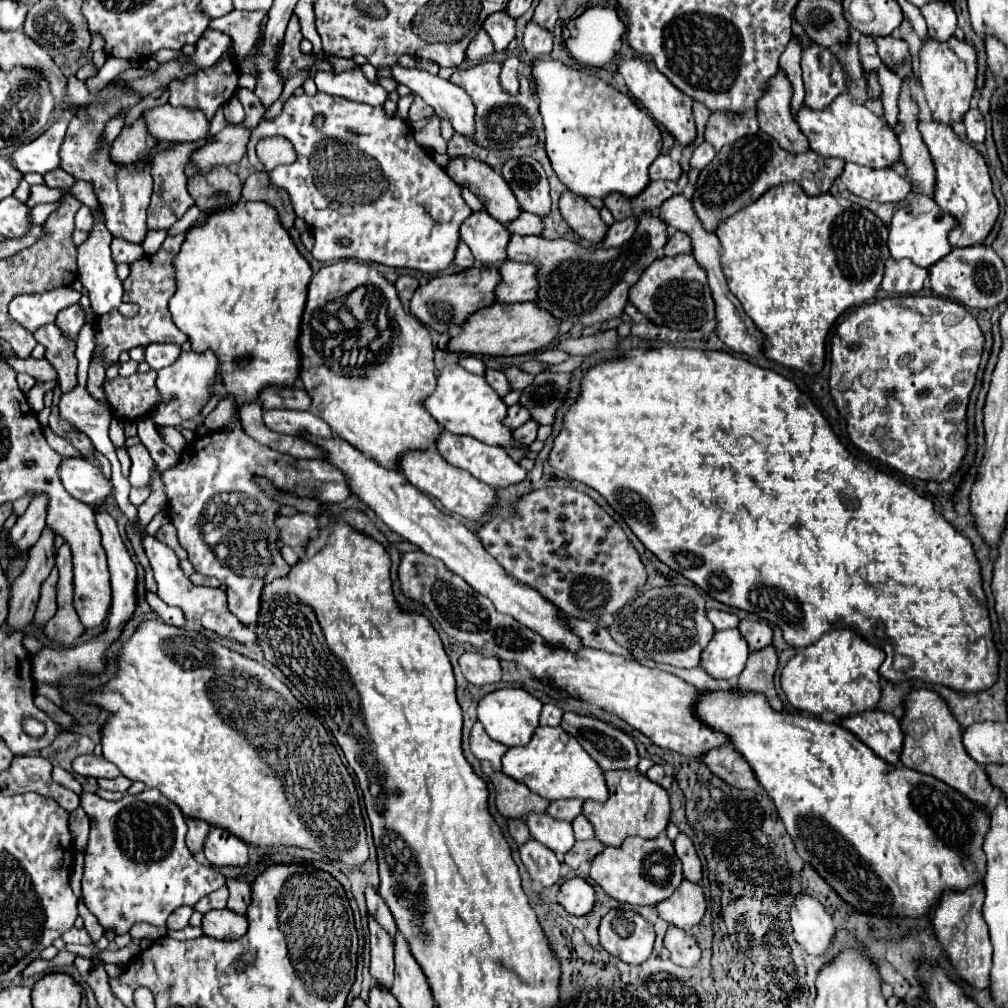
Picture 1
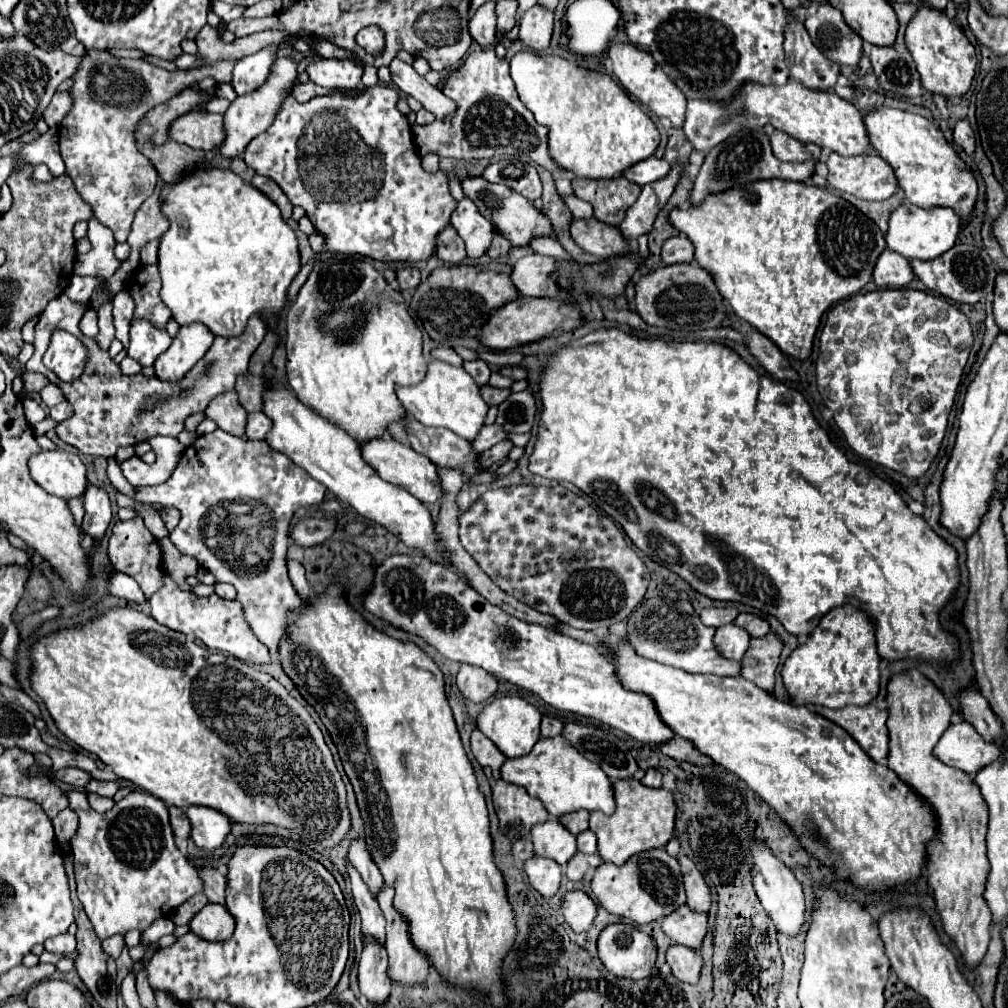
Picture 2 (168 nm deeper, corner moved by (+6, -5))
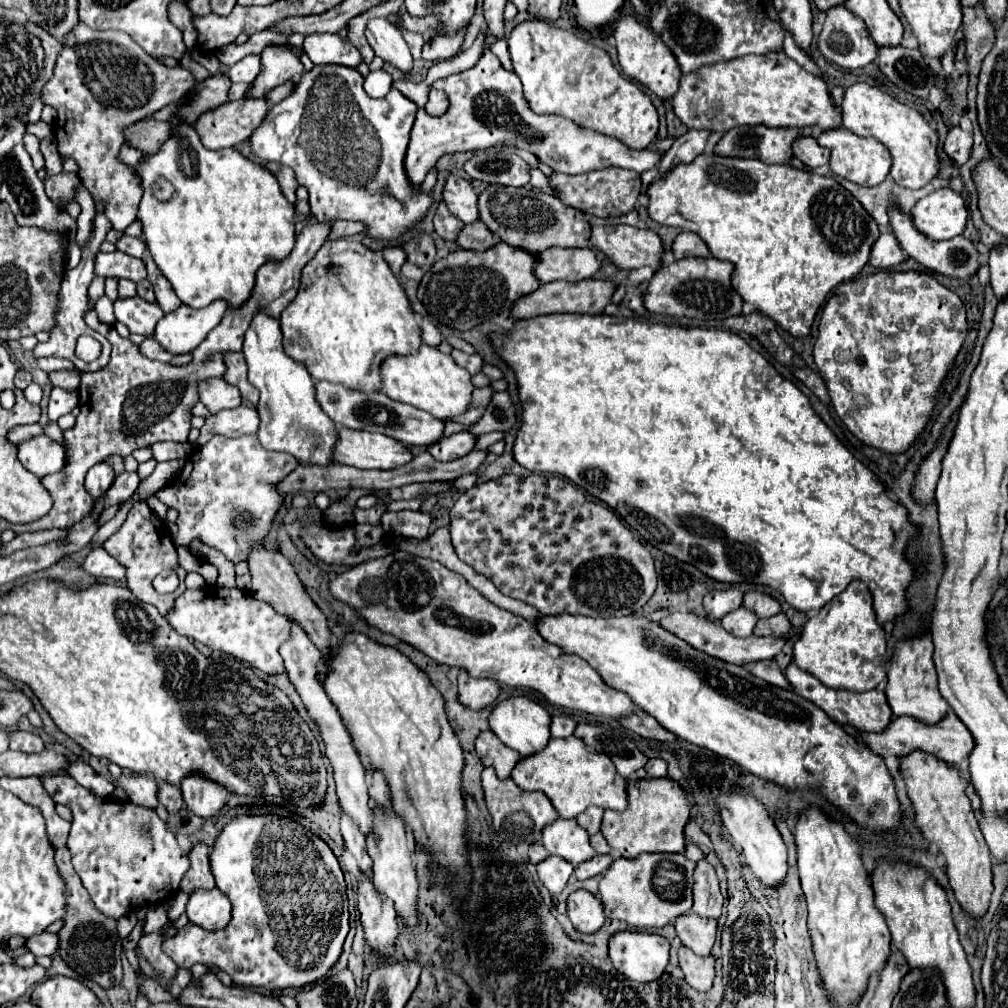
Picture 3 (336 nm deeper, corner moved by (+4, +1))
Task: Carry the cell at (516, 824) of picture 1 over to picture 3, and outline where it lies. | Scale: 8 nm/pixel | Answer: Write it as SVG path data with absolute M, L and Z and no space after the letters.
M535 842L535 844L529 846L529 860L531 860L531 864L543 862L547 856L549 856L549 852L543 848L541 842Z

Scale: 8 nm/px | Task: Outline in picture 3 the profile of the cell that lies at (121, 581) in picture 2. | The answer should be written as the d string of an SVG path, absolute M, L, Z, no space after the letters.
M95 548L95 550L91 550L89 556L87 556L85 562L83 562L83 568L85 568L89 574L97 576L97 578L111 578L111 580L115 580L115 582L119 582L119 580L125 578L123 566L117 564L115 558L111 558L105 548Z

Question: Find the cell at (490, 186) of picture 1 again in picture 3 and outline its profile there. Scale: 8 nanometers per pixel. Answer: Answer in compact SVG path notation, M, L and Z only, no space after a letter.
M485 186L479 194L479 216L481 222L503 242L539 254L547 248L583 248L589 244L591 226L583 212L563 204L559 198L549 194L535 194L531 188L511 186Z

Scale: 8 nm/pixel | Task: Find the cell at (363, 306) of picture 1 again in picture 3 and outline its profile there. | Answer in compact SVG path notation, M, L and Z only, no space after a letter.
M337 238L325 242L313 260L301 272L301 286L295 300L279 316L283 330L285 352L303 362L313 380L331 380L347 384L349 388L363 388L363 392L375 392L379 388L379 364L389 354L411 354L421 346L421 332L411 312L405 290L389 270L389 264L379 252L369 250L365 244Z

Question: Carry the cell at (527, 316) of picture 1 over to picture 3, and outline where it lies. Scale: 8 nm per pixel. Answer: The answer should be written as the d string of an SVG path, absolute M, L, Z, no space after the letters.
M555 280L549 284L541 284L535 292L519 298L513 306L511 318L535 318L539 314L557 314L557 312L569 312L569 314L601 314L607 304L611 304L611 298L615 294L617 286L609 280L583 280L583 282L563 282Z

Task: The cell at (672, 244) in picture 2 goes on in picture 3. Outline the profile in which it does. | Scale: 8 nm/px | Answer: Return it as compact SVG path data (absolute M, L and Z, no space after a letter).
M681 232L673 242L673 254L677 260L689 258L689 256L711 256L707 244L695 234L695 232Z

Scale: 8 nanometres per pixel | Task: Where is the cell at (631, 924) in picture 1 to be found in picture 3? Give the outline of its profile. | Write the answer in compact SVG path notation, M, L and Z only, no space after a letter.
M619 932L611 938L613 966L627 978L647 984L657 980L669 962L669 940L649 932Z

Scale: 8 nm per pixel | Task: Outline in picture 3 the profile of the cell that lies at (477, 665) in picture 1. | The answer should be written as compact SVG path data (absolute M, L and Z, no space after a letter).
M467 672L459 674L459 702L471 710L483 710L499 696L495 680L475 680Z

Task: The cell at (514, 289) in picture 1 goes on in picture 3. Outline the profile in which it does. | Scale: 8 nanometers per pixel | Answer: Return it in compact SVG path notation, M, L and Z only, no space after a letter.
M549 248L539 254L539 262L535 266L535 274L541 284L553 280L579 282L591 278L599 270L601 260L593 248Z

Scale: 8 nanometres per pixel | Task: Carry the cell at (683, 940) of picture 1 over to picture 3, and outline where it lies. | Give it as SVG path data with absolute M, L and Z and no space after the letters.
M681 948L679 950L679 966L685 974L685 982L693 990L707 992L713 986L713 978L715 978L715 960L713 960L713 956L701 958L701 956L695 956L687 948Z

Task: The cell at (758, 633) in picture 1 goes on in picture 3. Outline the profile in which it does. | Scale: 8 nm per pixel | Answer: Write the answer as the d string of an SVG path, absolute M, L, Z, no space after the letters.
M747 592L743 598L743 606L751 608L759 618L775 616L781 612L781 604L763 592Z

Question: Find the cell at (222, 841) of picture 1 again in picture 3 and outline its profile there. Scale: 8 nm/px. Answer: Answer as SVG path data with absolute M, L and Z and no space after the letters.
M203 774L185 776L181 792L187 808L201 818L217 816L227 802L227 788Z

